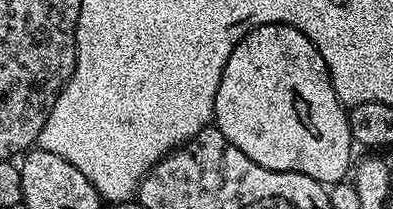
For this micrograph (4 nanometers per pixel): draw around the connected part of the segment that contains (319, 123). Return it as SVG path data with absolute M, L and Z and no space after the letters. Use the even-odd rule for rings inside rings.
M262 25L245 34L225 63L213 125L253 163L309 175L324 187L332 187L353 169L347 115L333 91L325 59L311 40L292 25Z

